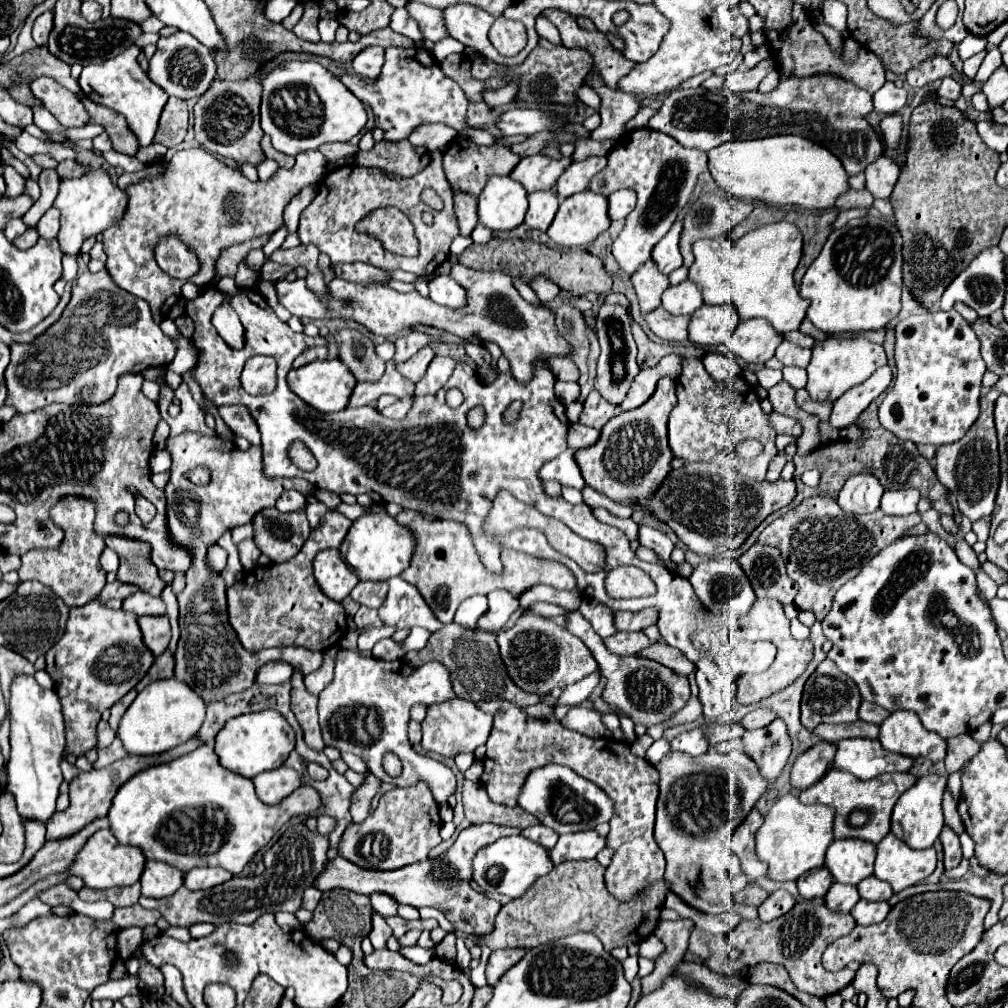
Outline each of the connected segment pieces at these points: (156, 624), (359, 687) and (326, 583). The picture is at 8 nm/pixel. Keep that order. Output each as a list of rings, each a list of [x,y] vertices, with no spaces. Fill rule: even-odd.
[[[138,617],[142,631],[142,641],[154,657],[158,657],[170,643],[170,623],[168,617]]]
[[[340,649],[334,659],[334,679],[318,697],[318,715],[324,743],[338,751],[350,751],[358,755],[370,773],[384,783],[396,787],[412,787],[418,781],[428,783],[438,805],[448,803],[448,797],[456,793],[456,775],[444,763],[430,755],[418,753],[408,741],[408,719],[414,703],[440,703],[454,697],[450,685],[450,673],[442,663],[426,663],[418,669],[410,667],[406,659],[396,659],[394,669],[382,659],[360,657],[352,649]],[[384,751],[392,751],[402,759],[402,775],[390,777],[382,769]]]
[[[324,549],[314,559],[314,577],[322,593],[338,603],[342,603],[348,593],[358,583],[358,577],[352,569],[344,565],[338,549]]]

